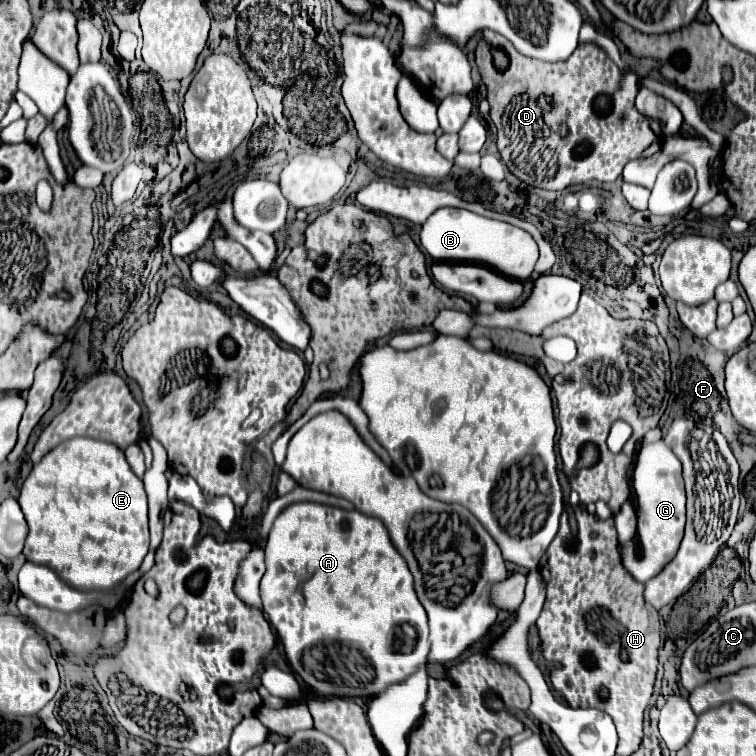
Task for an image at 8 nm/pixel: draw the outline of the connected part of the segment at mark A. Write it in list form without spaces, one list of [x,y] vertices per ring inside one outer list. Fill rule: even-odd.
[[[304,501],[304,503],[292,503],[288,505],[280,515],[278,519],[274,521],[272,529],[270,529],[270,535],[268,535],[268,543],[266,543],[266,573],[262,577],[262,583],[260,583],[260,591],[262,591],[262,601],[264,601],[264,613],[266,617],[270,619],[272,627],[276,629],[282,645],[284,645],[284,651],[286,651],[286,657],[290,661],[290,665],[296,669],[296,673],[304,679],[306,685],[310,685],[314,689],[314,693],[318,695],[324,695],[324,697],[370,697],[370,695],[378,695],[382,693],[388,685],[394,685],[394,683],[400,683],[404,681],[406,677],[410,677],[412,673],[416,673],[416,669],[420,665],[426,663],[428,659],[428,649],[430,649],[430,641],[428,641],[428,615],[426,615],[426,609],[420,605],[418,597],[416,597],[416,591],[414,591],[414,579],[412,579],[412,573],[404,561],[404,557],[394,549],[390,537],[388,537],[388,531],[386,527],[376,519],[376,517],[368,517],[364,513],[358,513],[358,511],[344,511],[344,509],[338,509],[338,507],[330,507],[330,505],[322,505],[322,503],[310,503],[310,501]],[[406,623],[410,623],[410,633],[404,631]],[[334,643],[350,643],[354,645],[368,663],[340,663],[340,661],[332,661],[328,659],[328,653],[332,655],[334,653]]]

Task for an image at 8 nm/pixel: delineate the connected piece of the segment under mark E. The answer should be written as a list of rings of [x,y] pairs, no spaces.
[[[68,439],[54,447],[21,486],[18,503],[24,509],[30,533],[24,557],[32,563],[50,567],[66,585],[80,591],[110,591],[134,573],[149,551],[148,509],[142,477],[136,477],[126,461],[126,449],[98,439]]]

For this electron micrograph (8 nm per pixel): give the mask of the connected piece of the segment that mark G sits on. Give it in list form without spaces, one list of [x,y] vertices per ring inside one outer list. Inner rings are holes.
[[[664,441],[644,445],[638,451],[634,473],[632,473],[632,487],[636,493],[638,539],[640,539],[641,555],[644,561],[640,561],[640,553],[636,551],[636,545],[628,541],[622,545],[622,563],[634,579],[645,583],[664,569],[668,561],[674,559],[680,547],[680,541],[684,535],[684,523],[686,523],[686,493],[684,493],[684,481],[682,481],[682,465]]]

